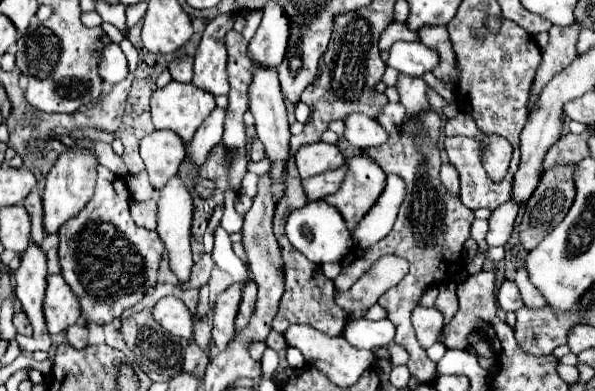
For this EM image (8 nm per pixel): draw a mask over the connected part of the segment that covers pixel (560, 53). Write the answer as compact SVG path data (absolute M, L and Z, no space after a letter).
M571 23L571 27L551 27L549 29L549 43L543 49L543 63L537 71L535 85L531 89L529 109L533 111L537 107L537 95L539 91L557 75L561 69L571 65L571 61L577 57L577 37L579 37L579 23Z

